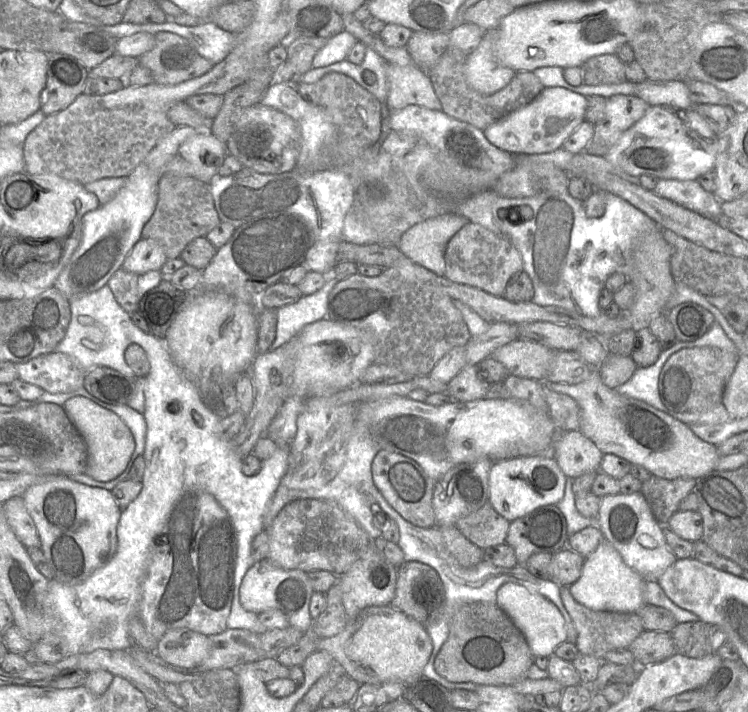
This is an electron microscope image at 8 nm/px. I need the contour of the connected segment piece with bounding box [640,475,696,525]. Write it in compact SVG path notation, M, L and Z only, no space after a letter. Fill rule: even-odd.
M651 475L642 482L640 493L646 499L654 517L661 525L679 510L681 500L696 486L694 478L663 479Z

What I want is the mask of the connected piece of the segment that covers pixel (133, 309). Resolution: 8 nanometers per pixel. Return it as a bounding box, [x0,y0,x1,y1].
[107,268,140,317]

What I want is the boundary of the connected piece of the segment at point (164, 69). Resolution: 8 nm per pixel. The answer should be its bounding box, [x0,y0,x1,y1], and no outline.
[138,32,214,85]

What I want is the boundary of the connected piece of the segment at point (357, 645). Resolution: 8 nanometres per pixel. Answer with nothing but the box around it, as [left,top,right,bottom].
[316,604,433,684]

